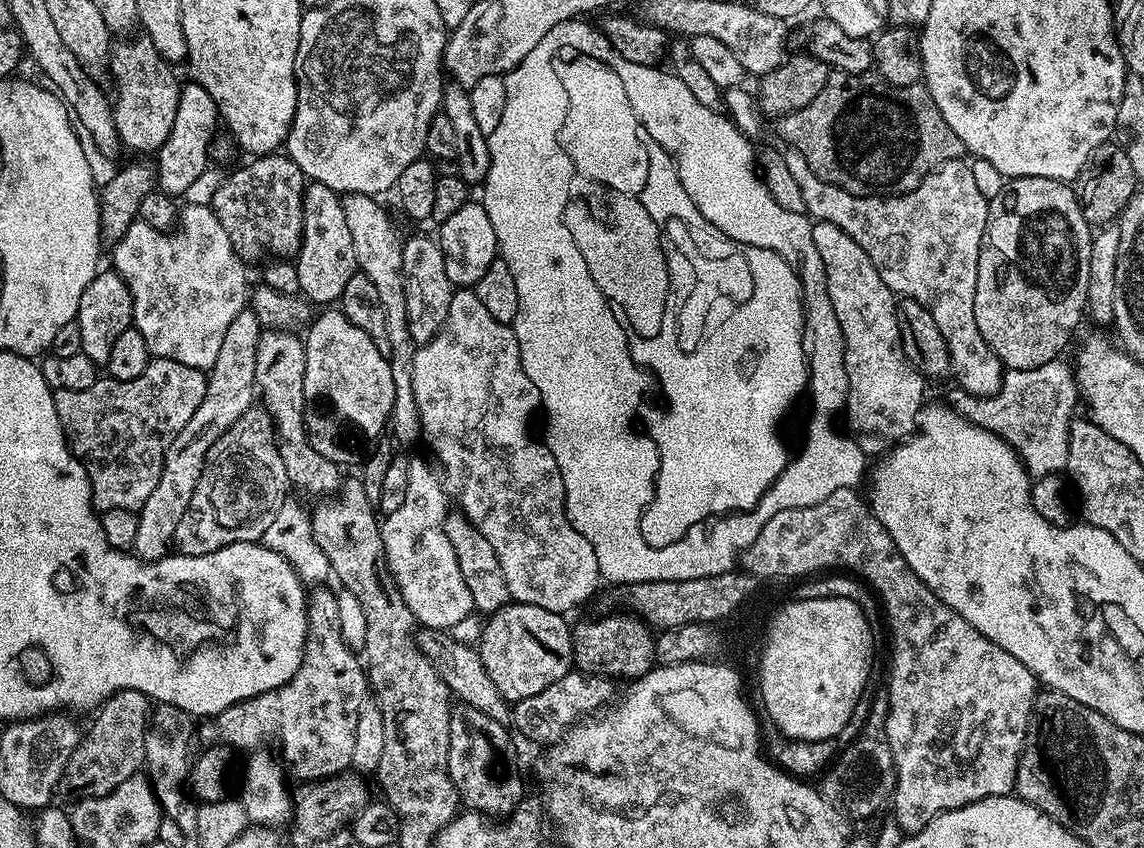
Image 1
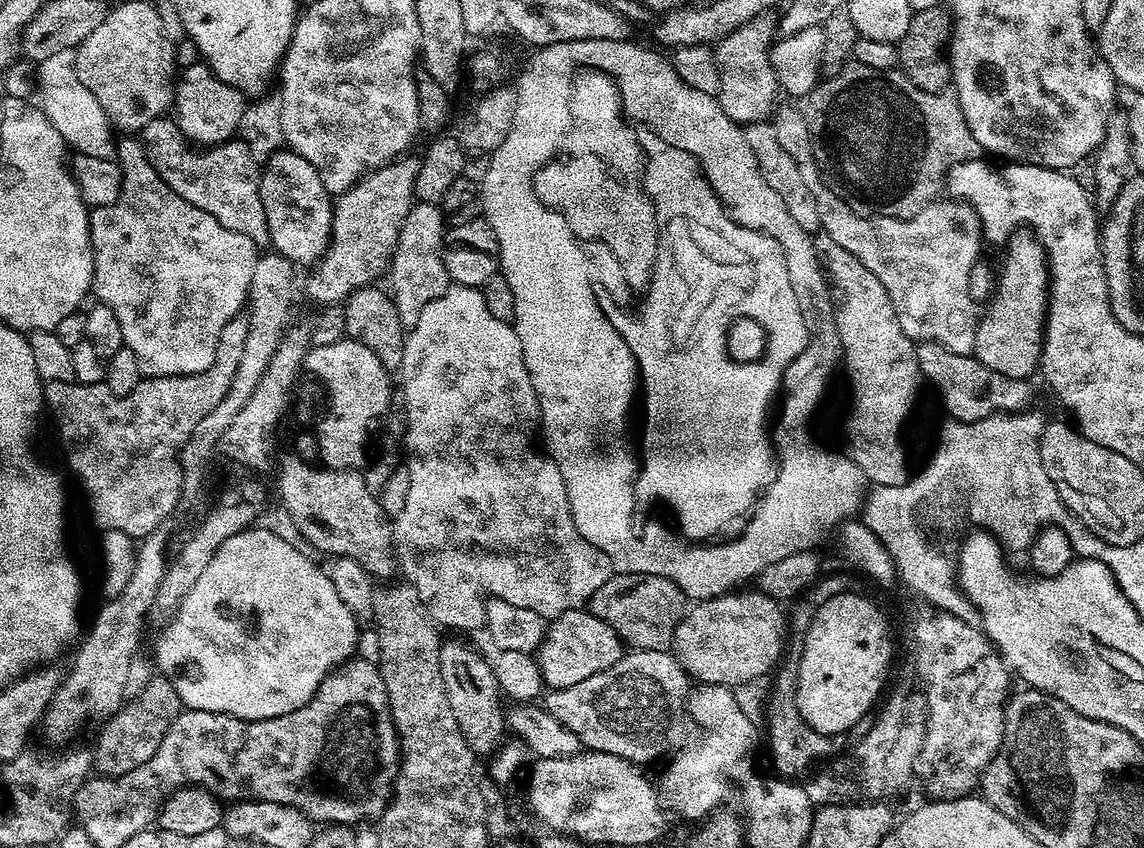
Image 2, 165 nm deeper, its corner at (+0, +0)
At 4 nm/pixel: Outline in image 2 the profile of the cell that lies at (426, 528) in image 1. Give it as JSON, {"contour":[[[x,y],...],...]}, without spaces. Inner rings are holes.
{"contour":[[[452,284],[442,298],[434,298],[426,310],[422,310],[422,318],[413,328],[407,329],[404,338],[402,366],[398,373],[404,379],[402,389],[405,406],[402,419],[405,422],[403,451],[406,453],[406,467],[410,474],[410,491],[406,493],[406,503],[402,511],[392,520],[393,551],[397,557],[397,565],[405,581],[411,585],[426,606],[427,612],[439,627],[456,628],[464,632],[478,631],[485,625],[485,606],[488,597],[502,599],[509,604],[540,614],[544,619],[553,620],[570,610],[584,608],[598,590],[614,574],[610,559],[602,550],[592,546],[582,538],[575,528],[571,517],[570,502],[567,500],[566,486],[562,482],[562,474],[558,474],[558,466],[532,441],[532,428],[537,427],[540,419],[538,398],[534,394],[534,386],[530,382],[530,374],[524,365],[522,342],[518,342],[518,334],[512,324],[498,322],[490,310],[486,310],[486,298],[483,291],[470,286]],[[540,451],[540,452],[539,452]],[[496,520],[502,520],[502,526]],[[488,526],[488,534],[486,528]]]}

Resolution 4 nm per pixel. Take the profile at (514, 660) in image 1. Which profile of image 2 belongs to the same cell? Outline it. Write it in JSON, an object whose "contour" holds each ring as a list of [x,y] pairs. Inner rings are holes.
{"contour":[[[578,608],[563,613],[547,625],[547,632],[535,653],[541,678],[549,689],[578,686],[602,670],[610,670],[626,655],[626,645],[616,631],[590,610]]]}

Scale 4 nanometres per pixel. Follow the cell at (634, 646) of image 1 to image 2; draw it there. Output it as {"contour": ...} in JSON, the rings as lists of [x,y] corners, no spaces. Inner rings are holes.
{"contour":[[[613,574],[590,601],[590,611],[616,631],[632,650],[671,649],[675,628],[686,613],[686,597],[674,582],[658,574]]]}

